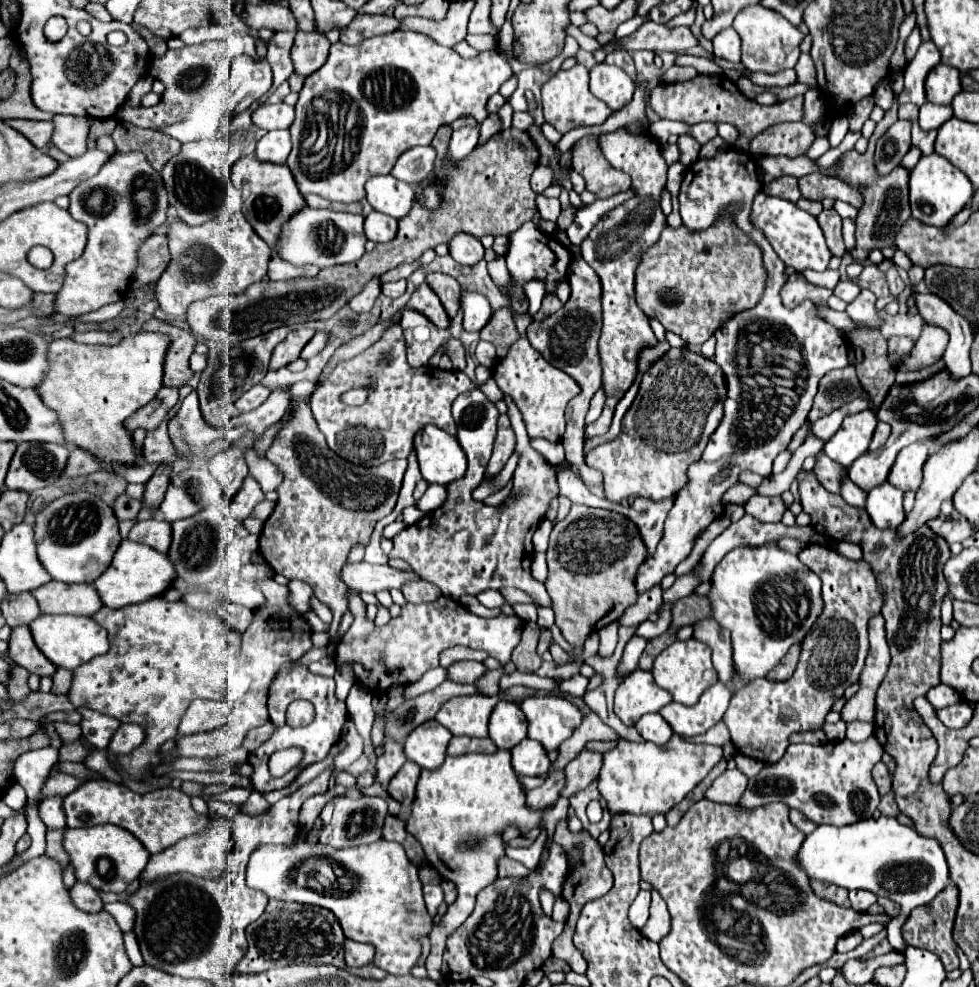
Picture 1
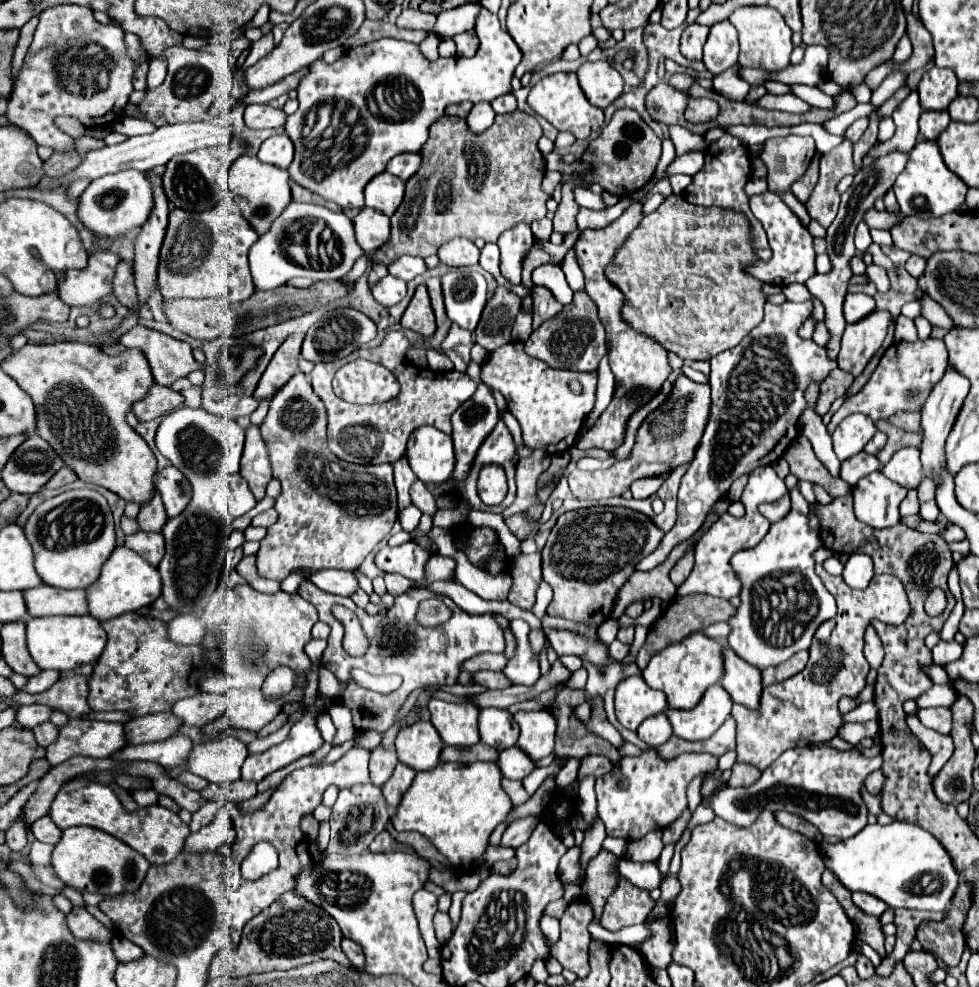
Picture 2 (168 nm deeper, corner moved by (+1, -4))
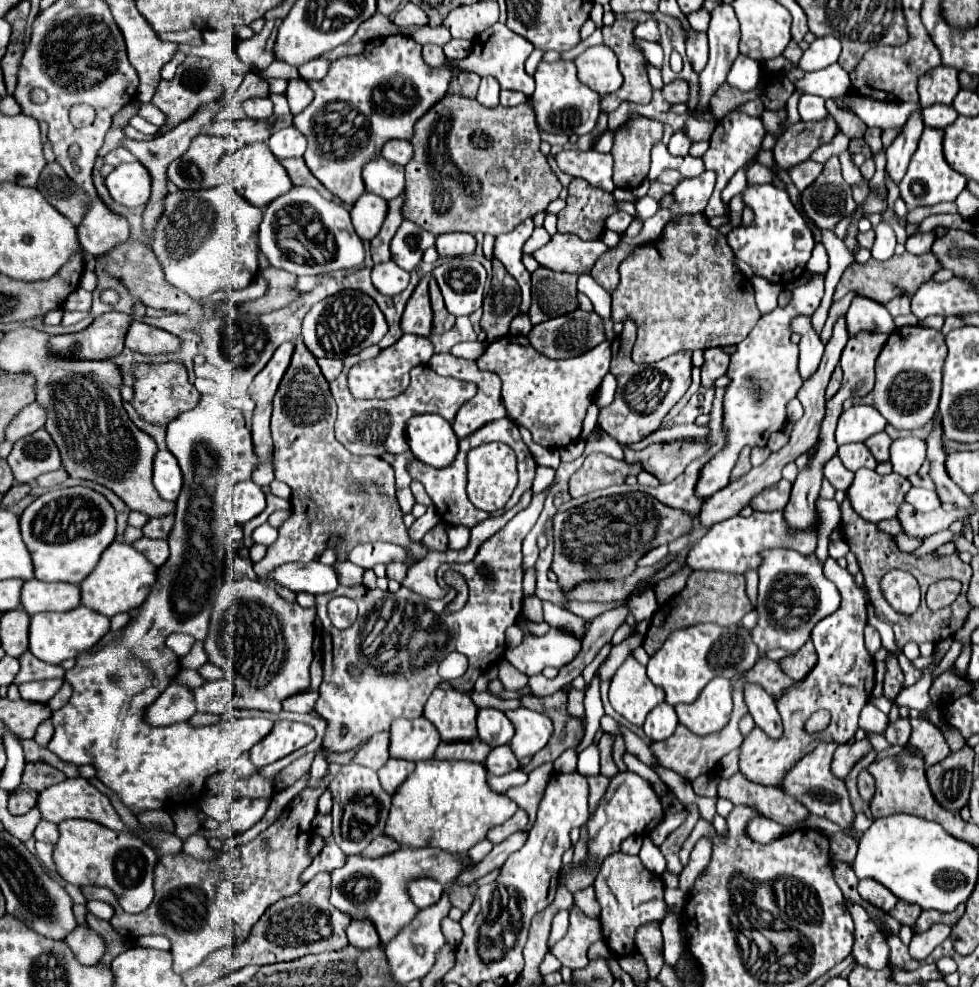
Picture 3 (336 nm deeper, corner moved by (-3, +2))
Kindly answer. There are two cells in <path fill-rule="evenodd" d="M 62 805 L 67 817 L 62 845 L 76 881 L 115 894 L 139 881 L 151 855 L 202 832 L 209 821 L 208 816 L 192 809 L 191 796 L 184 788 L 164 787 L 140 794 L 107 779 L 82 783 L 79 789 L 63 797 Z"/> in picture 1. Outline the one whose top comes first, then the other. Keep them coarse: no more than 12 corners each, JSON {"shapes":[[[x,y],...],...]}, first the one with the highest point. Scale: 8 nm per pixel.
{"shapes":[[[107,779],[63,797],[67,828],[115,824],[150,855],[209,821],[184,788]],[[115,824],[65,828],[76,881],[115,894],[151,858]]]}

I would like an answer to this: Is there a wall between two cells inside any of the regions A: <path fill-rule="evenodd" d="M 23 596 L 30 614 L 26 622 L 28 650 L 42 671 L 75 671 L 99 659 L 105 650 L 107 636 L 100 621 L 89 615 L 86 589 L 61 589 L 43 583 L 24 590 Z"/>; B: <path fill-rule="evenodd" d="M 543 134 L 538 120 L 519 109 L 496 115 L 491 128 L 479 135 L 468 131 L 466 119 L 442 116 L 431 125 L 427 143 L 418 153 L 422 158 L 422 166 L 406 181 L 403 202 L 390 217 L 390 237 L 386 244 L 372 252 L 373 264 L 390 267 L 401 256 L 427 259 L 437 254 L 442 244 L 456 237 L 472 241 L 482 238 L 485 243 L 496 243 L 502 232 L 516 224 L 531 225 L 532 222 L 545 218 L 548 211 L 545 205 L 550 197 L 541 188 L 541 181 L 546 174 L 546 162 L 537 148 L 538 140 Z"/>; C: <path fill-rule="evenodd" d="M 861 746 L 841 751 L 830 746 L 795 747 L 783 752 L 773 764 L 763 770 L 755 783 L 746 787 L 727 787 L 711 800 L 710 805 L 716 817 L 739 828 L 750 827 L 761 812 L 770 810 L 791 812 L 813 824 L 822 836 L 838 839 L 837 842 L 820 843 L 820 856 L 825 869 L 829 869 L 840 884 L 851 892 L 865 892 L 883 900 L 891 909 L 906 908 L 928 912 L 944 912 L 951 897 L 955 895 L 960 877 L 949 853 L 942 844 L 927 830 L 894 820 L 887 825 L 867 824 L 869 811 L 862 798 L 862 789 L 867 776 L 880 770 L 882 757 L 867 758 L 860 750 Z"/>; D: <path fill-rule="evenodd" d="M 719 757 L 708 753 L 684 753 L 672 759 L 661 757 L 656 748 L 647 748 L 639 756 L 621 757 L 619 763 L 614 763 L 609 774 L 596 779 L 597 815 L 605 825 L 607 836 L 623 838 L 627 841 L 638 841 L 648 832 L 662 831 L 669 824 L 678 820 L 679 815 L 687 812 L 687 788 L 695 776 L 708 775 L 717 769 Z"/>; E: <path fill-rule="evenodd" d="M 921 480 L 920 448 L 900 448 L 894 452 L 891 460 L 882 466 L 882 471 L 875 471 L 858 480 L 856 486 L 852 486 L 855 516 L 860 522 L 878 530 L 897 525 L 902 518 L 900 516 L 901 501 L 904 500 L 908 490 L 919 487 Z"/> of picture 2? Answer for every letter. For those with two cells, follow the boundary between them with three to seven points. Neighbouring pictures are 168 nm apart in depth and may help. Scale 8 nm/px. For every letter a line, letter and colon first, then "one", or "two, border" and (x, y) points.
A: two, border (88, 614), (58, 614), (30, 617)
B: one
C: two, border (866, 823), (857, 833), (838, 841)
D: one
E: two, border (882, 470), (890, 479), (907, 490)

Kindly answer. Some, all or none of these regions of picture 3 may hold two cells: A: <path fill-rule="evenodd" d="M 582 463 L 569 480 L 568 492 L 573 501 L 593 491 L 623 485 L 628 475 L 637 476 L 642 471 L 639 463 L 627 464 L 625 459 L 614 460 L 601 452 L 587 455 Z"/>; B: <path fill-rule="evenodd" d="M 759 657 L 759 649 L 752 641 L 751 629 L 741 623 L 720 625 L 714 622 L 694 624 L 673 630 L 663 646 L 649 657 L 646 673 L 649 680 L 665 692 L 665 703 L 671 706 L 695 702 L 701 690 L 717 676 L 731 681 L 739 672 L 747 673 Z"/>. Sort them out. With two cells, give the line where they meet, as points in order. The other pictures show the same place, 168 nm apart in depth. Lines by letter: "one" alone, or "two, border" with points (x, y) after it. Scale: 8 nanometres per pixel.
A: one
B: one

